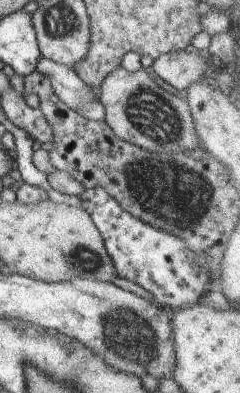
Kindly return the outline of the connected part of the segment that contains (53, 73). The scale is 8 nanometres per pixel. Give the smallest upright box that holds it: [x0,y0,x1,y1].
[34,56,105,122]

